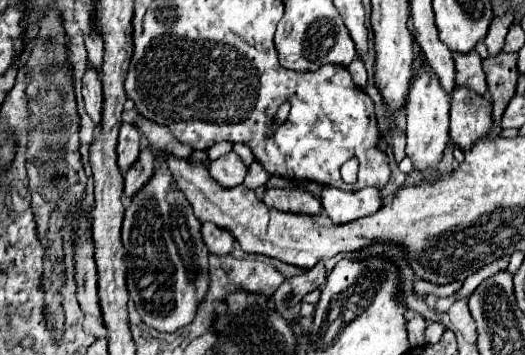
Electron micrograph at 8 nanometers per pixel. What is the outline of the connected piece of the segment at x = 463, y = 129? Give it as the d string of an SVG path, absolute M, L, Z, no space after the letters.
M455 87L451 93L451 143L467 151L471 143L491 131L491 125L491 99L467 87Z

